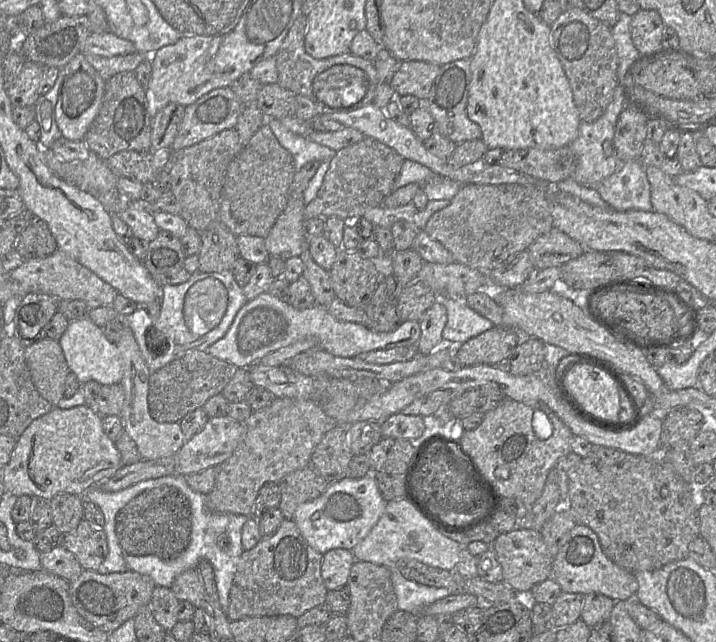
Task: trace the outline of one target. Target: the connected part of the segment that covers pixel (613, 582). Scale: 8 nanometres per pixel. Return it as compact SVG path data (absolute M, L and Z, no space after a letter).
M577 524L564 538L562 546L553 558L552 576L562 592L603 594L614 601L633 600L638 590L635 574L621 568L604 553L598 535L588 526Z

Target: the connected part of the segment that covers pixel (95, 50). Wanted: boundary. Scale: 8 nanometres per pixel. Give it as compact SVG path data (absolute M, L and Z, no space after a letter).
M110 32L93 33L82 44L81 53L112 57L136 53L135 45Z

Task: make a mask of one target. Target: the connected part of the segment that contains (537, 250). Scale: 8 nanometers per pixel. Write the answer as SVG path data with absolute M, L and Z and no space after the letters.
M555 227L539 236L527 249L536 270L561 267L585 250L581 244Z

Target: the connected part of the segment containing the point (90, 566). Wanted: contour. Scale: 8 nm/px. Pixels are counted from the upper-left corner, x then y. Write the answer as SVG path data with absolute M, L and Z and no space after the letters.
M85 519L71 532L62 534L59 545L75 555L83 570L97 571L108 554L103 527L92 525Z

